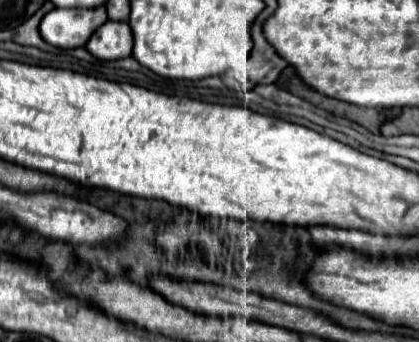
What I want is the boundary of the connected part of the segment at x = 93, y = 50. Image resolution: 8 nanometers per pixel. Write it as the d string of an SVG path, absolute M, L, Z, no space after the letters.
M108 20L88 40L86 50L100 60L120 60L132 54L132 46L134 38L130 32L130 24Z

